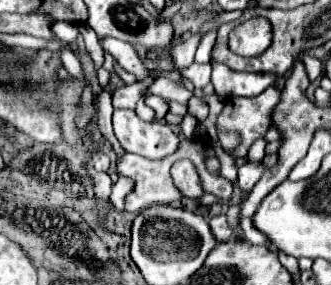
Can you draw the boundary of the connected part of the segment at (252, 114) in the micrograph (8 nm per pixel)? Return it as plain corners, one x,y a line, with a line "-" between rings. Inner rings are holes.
266,88
262,94
254,98
228,98
226,100
226,106
222,110
220,130
238,132
240,144
236,146
236,158
246,156
252,142
266,136
272,124
270,114
278,102
280,102
278,88

